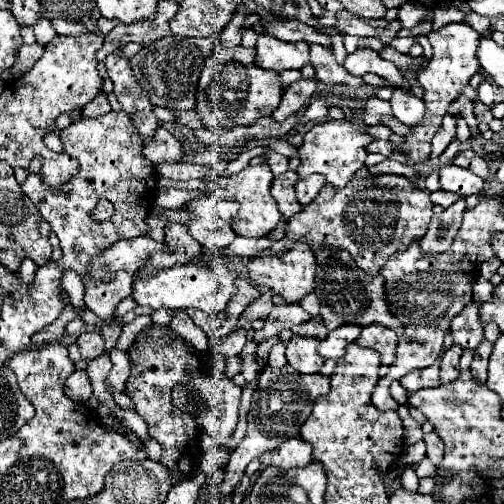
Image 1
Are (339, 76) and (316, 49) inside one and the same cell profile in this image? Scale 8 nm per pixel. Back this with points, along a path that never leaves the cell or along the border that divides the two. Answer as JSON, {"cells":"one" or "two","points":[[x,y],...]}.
{"cells":"one","points":[[330,61]]}

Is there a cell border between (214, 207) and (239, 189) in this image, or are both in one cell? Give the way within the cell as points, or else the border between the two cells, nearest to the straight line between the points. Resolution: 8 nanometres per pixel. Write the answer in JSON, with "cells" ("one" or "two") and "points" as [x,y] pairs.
{"cells":"two","points":[[217,193],[220,197],[224,197],[224,199],[234,199],[234,201],[240,204],[239,211],[233,218],[232,223],[236,235]]}

